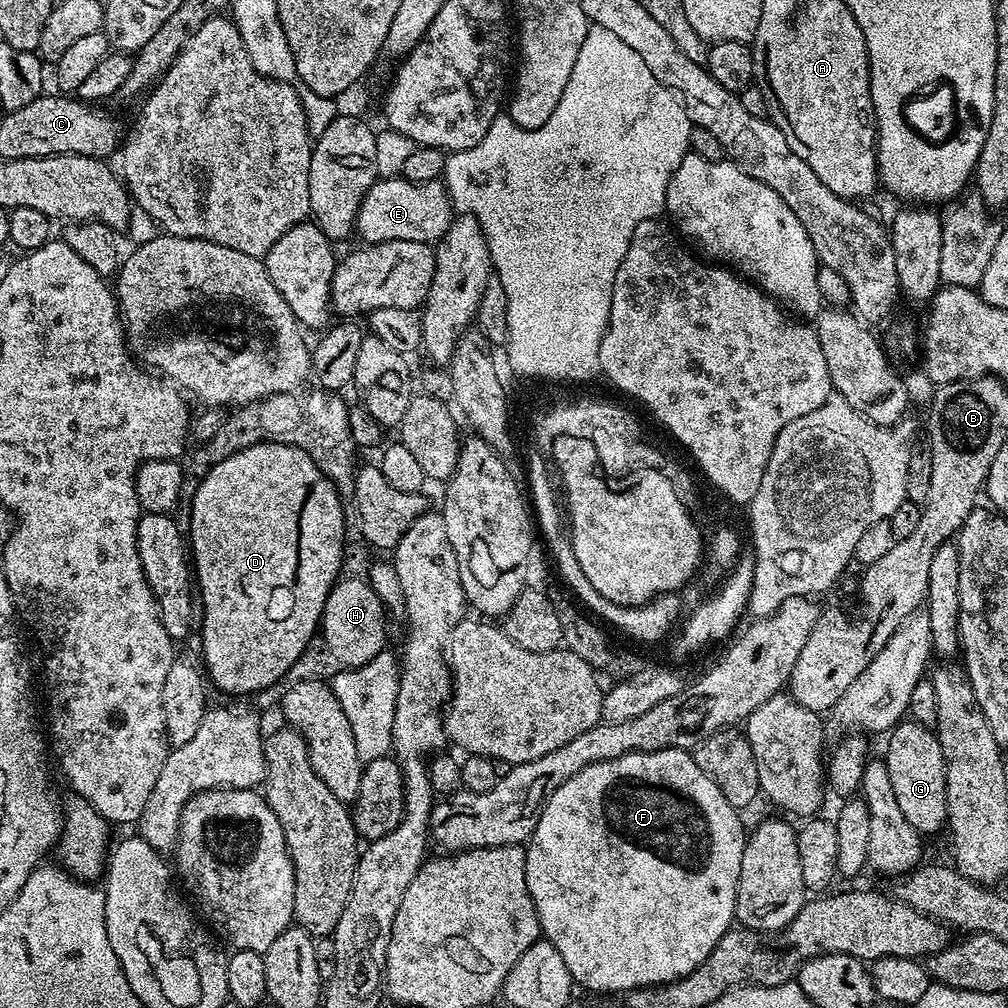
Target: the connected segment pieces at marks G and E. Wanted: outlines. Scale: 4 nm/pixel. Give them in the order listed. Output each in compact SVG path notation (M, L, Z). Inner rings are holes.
M905 718L891 729L888 738L886 763L890 770L890 782L894 782L894 795L898 797L902 814L906 814L906 822L910 822L910 826L921 834L943 829L948 818L946 774L942 746L935 731L917 724L911 718Z
M403 178L395 179L377 179L371 190L362 198L354 228L357 233L360 231L363 243L372 245L391 240L405 240L432 246L443 240L454 219L452 200L448 197L448 185L443 179L417 184Z

